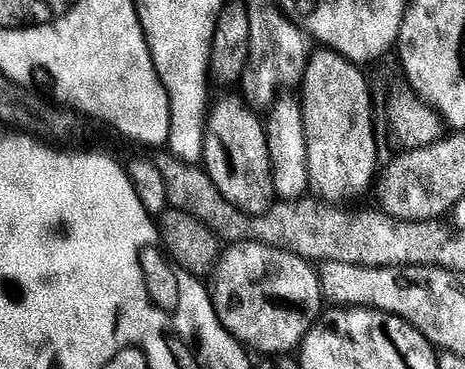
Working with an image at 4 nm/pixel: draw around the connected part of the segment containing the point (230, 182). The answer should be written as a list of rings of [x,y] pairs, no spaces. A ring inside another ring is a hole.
[[[243,98],[220,99],[207,112],[207,131],[204,135],[202,166],[218,185],[222,197],[238,209],[260,215],[274,202],[272,170],[268,152],[268,133],[265,124],[244,102]]]

